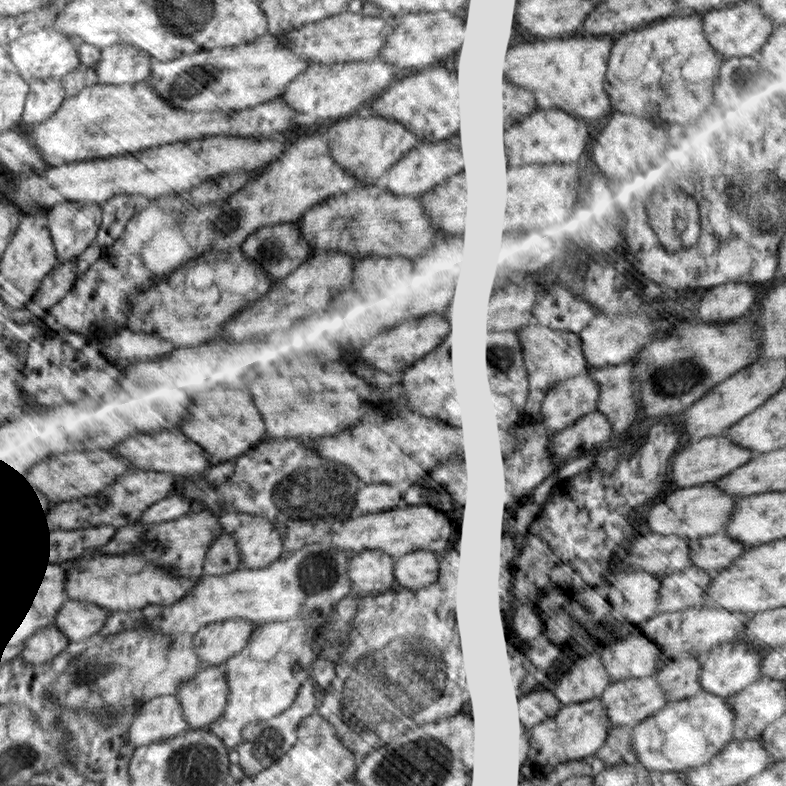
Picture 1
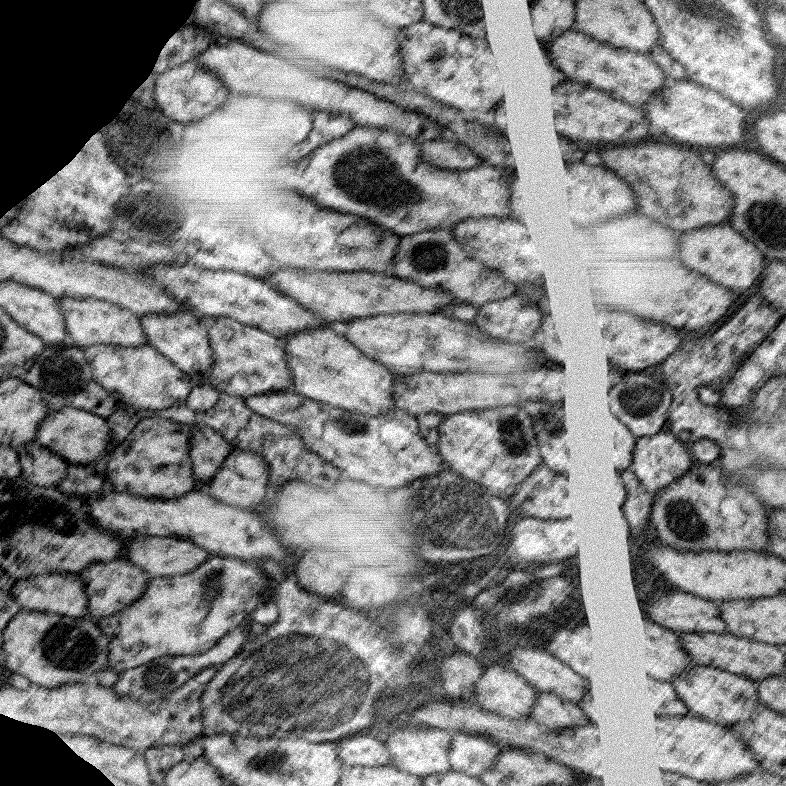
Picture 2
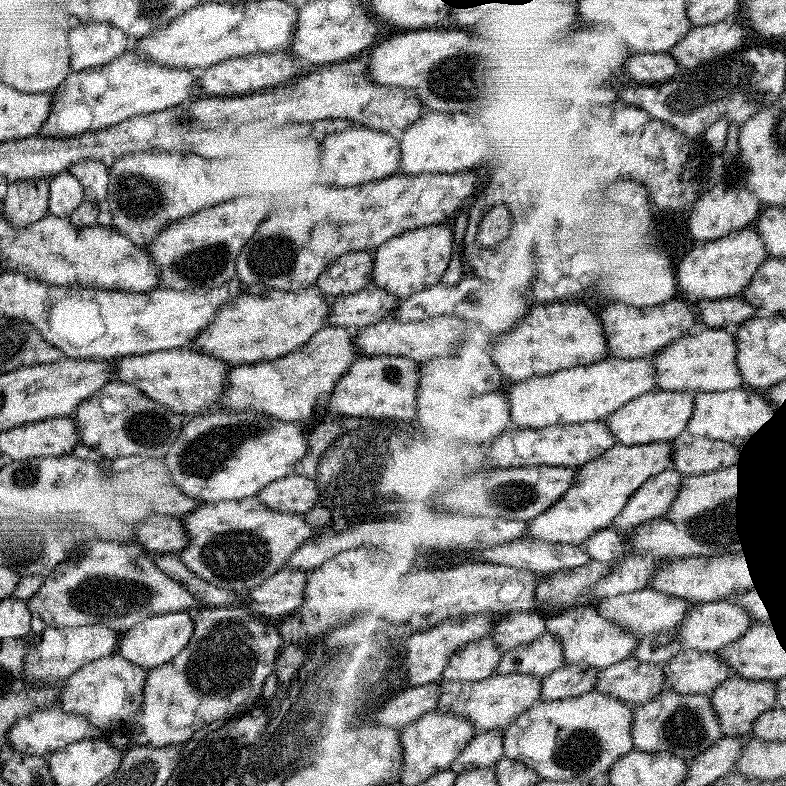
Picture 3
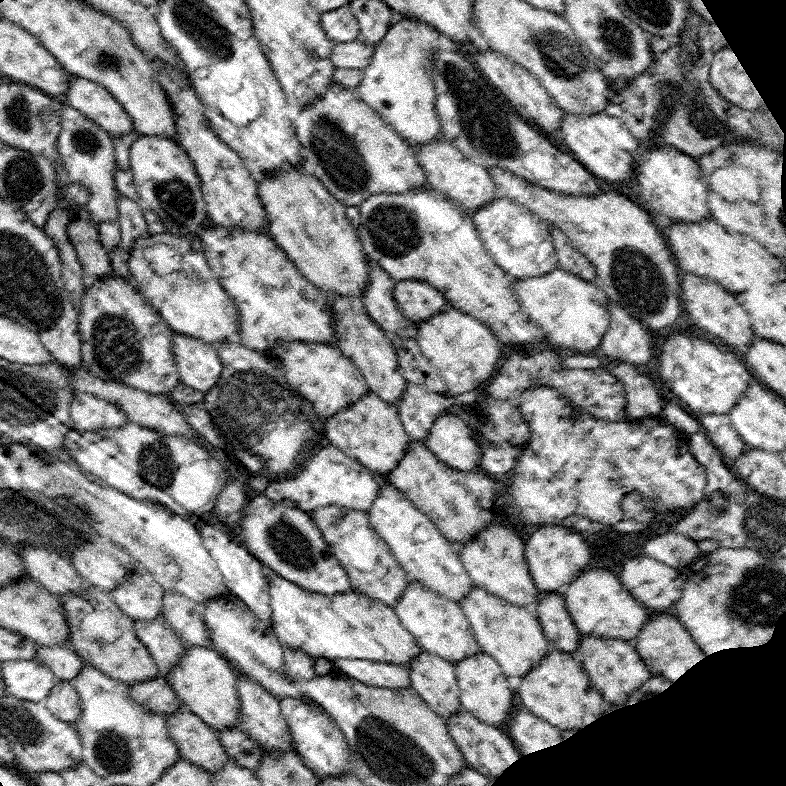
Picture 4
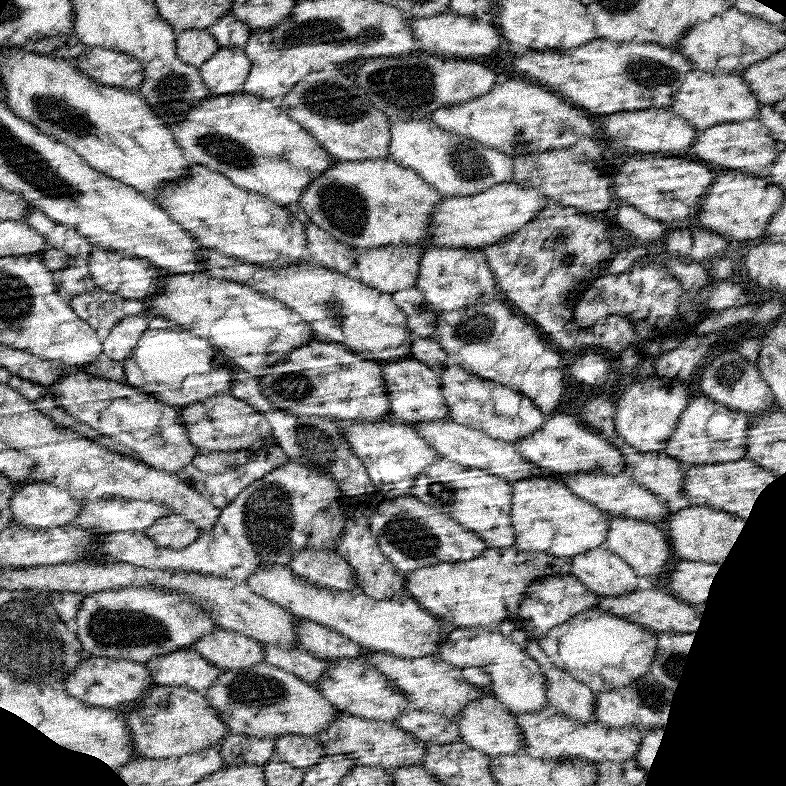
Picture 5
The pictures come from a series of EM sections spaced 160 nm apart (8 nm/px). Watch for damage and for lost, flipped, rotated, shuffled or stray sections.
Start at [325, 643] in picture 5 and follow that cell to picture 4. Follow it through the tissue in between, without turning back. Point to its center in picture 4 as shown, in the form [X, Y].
[183, 618]

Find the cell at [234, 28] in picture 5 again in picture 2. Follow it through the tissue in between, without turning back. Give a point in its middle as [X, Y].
[329, 127]

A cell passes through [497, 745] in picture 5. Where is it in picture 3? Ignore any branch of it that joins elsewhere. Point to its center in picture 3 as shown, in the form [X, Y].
[711, 626]

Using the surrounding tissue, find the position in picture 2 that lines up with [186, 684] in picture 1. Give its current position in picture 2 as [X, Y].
[121, 577]

